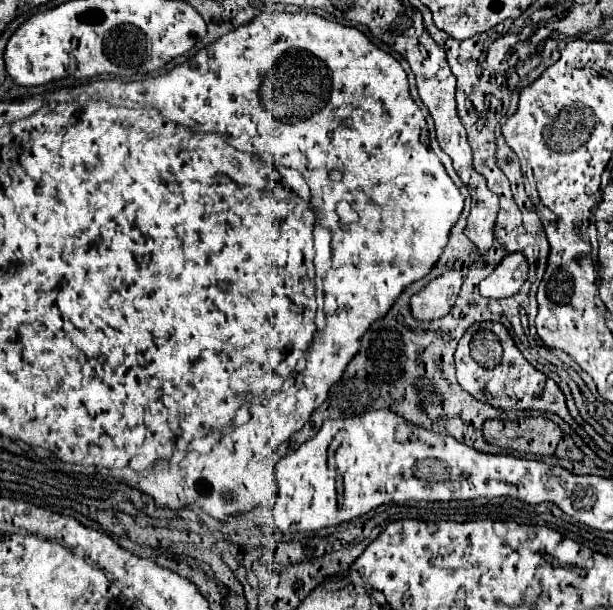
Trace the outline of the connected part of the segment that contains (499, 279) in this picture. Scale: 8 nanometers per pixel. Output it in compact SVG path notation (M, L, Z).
M522 253L506 255L492 275L488 275L478 287L480 293L488 299L504 299L512 297L520 291L522 283L526 281L526 257Z

